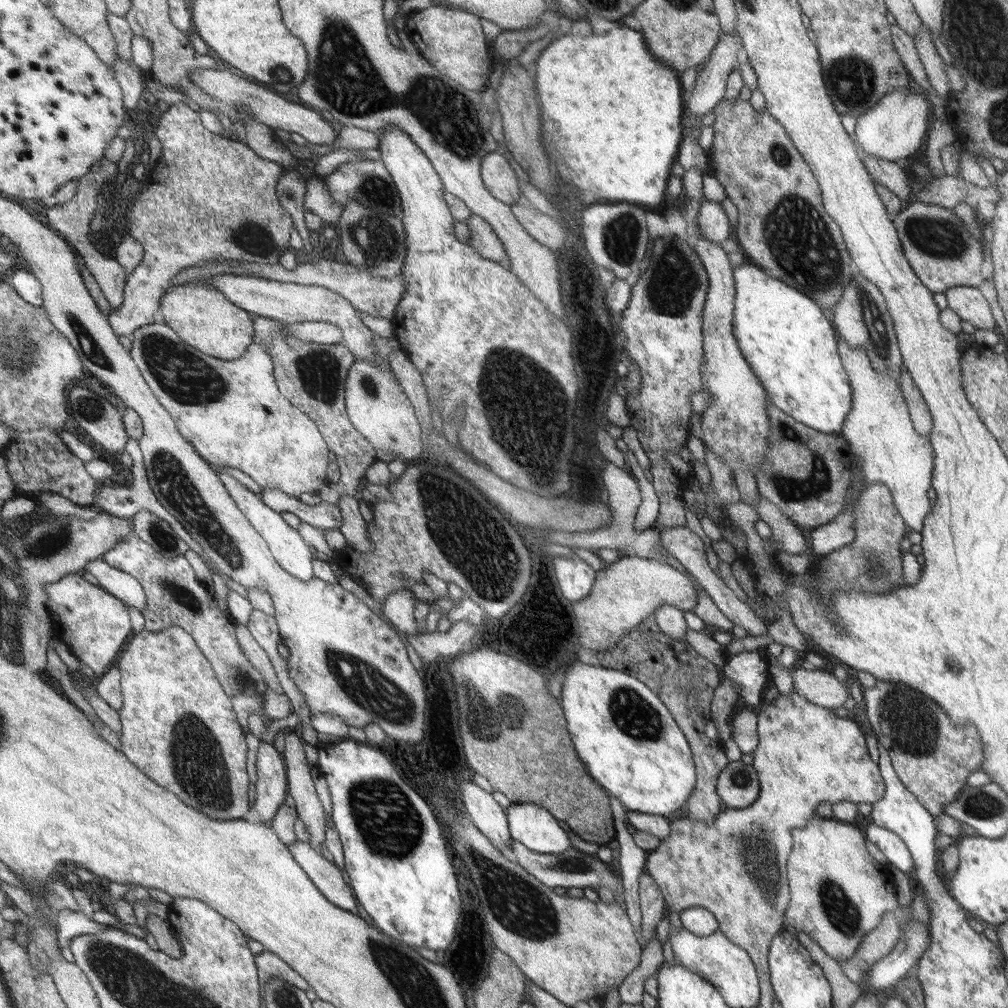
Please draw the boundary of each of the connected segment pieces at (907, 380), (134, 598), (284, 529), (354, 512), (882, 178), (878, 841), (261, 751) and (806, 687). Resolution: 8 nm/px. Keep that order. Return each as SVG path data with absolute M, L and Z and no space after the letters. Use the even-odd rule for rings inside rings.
M902 367L902 376L900 376L900 386L904 398L907 399L912 422L915 424L916 432L920 435L928 437L933 428L933 418L926 401L920 394L910 372Z
M105 558L92 561L86 568L110 594L143 612L147 598L143 586L128 572L112 566Z
M219 471L218 473L224 487L230 492L231 498L235 500L239 509L247 515L251 525L255 526L255 529L267 541L267 545L270 547L271 553L275 555L279 565L285 571L293 574L296 578L302 579L304 582L314 577L312 566L313 552L311 547L304 542L298 530L291 527L279 511L272 510L263 500L260 500L260 495L242 486L242 483L234 475L231 475L228 471Z
M350 495L340 498L338 508L342 511L343 523L339 528L347 540L347 544L352 545L360 552L372 551L375 546L367 531L367 522L362 518L359 511L358 501Z
M862 148L859 154L875 182L879 182L898 195L904 204L910 200L912 188L902 163L870 157Z
M870 823L866 828L866 836L876 848L886 855L889 864L905 874L911 874L915 862L912 860L911 850L908 850L902 836L886 830L886 827L881 827L876 823Z
M261 741L257 751L257 797L254 808L244 818L251 823L270 825L286 798L286 771L280 754L270 742Z
M798 668L792 673L794 689L800 694L808 694L812 702L820 702L820 706L829 709L840 708L851 695L850 687L840 682L834 674L822 669L806 671Z

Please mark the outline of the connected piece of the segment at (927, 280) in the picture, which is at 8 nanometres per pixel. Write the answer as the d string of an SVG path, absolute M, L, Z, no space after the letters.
M920 201L912 202L895 216L894 225L899 231L899 241L903 245L904 254L907 254L908 262L920 282L934 294L943 293L956 285L978 287L985 281L980 271L984 260L980 249L982 244L969 234L953 209Z

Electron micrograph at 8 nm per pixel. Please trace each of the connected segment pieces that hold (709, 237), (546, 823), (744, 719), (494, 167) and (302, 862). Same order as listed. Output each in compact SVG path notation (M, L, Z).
M702 201L697 226L699 233L708 242L720 244L726 238L730 238L730 221L722 210L720 202Z
M520 804L505 808L513 840L538 854L562 854L572 848L568 832L555 815L542 806Z
M750 708L738 710L732 721L732 738L736 746L740 748L741 754L753 754L756 746L759 746L759 736L756 736L756 722L759 722L759 716L756 716Z
M500 152L488 154L483 158L482 177L484 186L500 202L516 205L522 189L518 187L518 178L510 163Z
M296 841L295 846L288 848L294 861L300 865L326 900L341 910L358 915L356 899L346 875L334 863L328 862L309 842Z

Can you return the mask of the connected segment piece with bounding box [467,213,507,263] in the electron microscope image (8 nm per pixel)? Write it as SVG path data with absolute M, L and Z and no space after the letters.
M471 213L467 224L471 230L471 242L468 242L468 245L479 251L485 259L491 259L492 262L499 263L507 259L507 250L499 235L491 227L491 223L486 222L477 214Z

